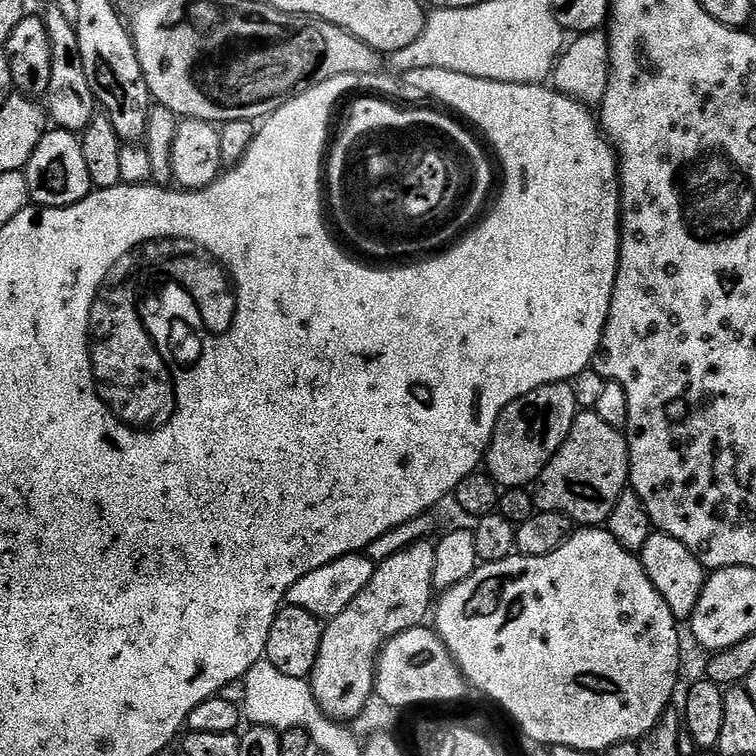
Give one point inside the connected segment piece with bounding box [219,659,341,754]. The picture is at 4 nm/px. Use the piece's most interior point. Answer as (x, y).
(269, 699)

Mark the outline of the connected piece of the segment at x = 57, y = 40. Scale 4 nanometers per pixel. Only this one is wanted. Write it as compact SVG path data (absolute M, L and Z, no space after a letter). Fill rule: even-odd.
M49 5L48 8L42 18L44 25L47 26L51 44L50 86L47 87L47 94L44 97L46 110L51 121L53 118L59 129L80 134L88 128L89 122L96 115L95 97L86 78L75 25L63 17L62 10L56 5Z

